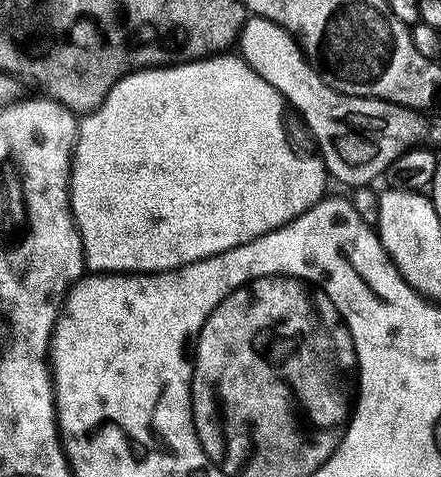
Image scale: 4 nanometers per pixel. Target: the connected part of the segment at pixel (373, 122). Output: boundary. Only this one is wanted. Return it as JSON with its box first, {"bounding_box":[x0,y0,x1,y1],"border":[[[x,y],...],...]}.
{"bounding_box":[239,18,425,185],"border":[[[246,18],[241,26],[240,47],[239,55],[244,59],[245,64],[255,73],[259,73],[263,81],[270,83],[292,110],[294,107],[301,114],[306,129],[313,134],[313,139],[317,142],[318,149],[316,150],[319,152],[320,159],[325,162],[326,172],[332,178],[334,175],[339,182],[353,183],[352,185],[372,184],[374,182],[372,179],[377,179],[380,175],[382,178],[388,172],[390,165],[404,151],[418,146],[424,140],[421,138],[425,135],[425,123],[417,116],[420,114],[416,110],[401,107],[397,103],[388,103],[382,99],[364,99],[354,95],[344,95],[328,87],[319,77],[317,70],[306,59],[304,51],[301,50],[301,44],[279,24],[269,19]]]}

